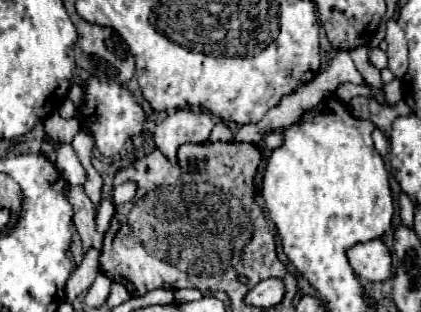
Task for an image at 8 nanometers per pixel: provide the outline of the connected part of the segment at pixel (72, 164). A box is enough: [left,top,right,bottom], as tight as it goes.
[51,140,85,184]

